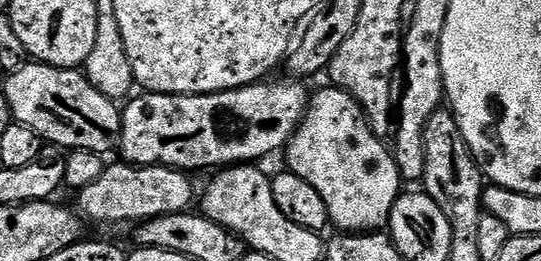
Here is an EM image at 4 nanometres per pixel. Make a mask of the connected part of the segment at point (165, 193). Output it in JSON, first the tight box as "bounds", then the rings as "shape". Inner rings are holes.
{"bounds":[78,161,194,225],"shape":[[[116,161],[113,167],[112,164],[105,166],[102,177],[98,177],[94,185],[86,185],[78,193],[78,211],[89,224],[92,222],[139,225],[154,217],[189,210],[193,206],[194,195],[192,199],[192,183],[188,179],[191,178],[175,167],[138,167]]]}

